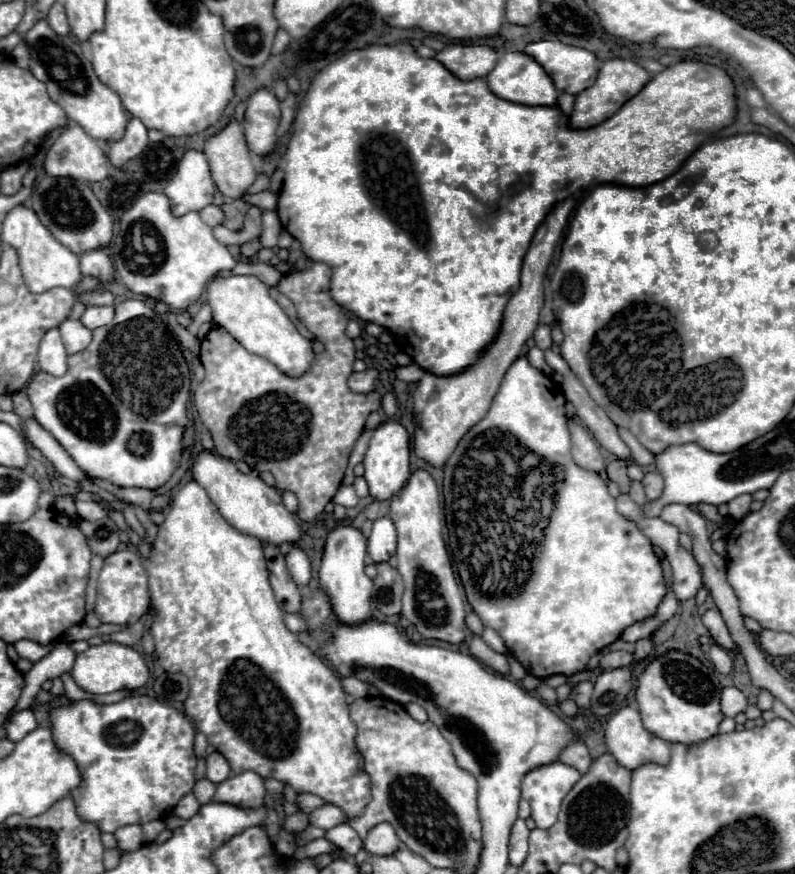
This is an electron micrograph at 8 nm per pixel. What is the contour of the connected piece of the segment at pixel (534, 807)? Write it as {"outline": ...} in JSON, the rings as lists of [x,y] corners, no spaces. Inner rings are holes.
{"outline":[[[559,760],[533,768],[525,774],[521,796],[531,804],[531,818],[537,828],[551,828],[557,822],[561,800],[579,778],[581,774],[573,766],[561,764]]]}

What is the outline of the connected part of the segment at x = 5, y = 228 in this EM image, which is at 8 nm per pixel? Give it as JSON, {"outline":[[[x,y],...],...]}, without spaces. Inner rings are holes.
{"outline":[[[17,204],[15,208],[11,208],[7,212],[7,216],[1,224],[1,242],[7,246],[13,246],[17,250],[19,268],[21,268],[23,280],[31,292],[41,294],[41,292],[57,288],[57,286],[73,288],[79,284],[81,272],[79,272],[77,254],[69,252],[69,248],[65,248],[59,240],[55,240],[55,236],[37,220],[37,216],[33,216],[33,210],[27,208],[25,204]]]}

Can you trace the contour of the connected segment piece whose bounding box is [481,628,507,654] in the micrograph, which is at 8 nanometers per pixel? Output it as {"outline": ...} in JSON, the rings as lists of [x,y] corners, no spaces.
{"outline":[[[485,628],[483,630],[483,634],[481,634],[481,638],[495,650],[495,652],[501,652],[501,654],[507,654],[507,646],[505,646],[505,642],[501,640],[501,636],[497,634],[497,632],[493,632],[491,628]]]}

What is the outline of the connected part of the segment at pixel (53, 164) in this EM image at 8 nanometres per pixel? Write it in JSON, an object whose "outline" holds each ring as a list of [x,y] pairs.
{"outline":[[[75,124],[67,128],[47,150],[45,174],[99,182],[109,174],[109,158],[101,144]]]}

